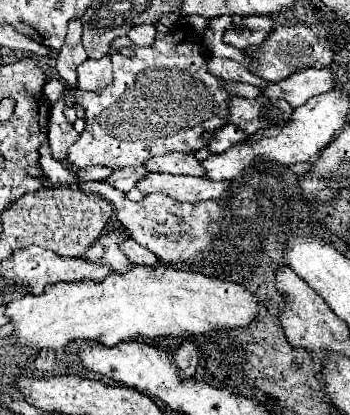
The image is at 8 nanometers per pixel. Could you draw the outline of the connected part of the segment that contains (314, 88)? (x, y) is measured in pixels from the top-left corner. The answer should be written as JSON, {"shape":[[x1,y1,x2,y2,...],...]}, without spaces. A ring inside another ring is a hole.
{"shape":[[310,67,304,71,298,71,270,87,264,89,264,95,270,99,284,99,292,107,304,105,310,97,326,93,334,87,334,73,332,67]]}

